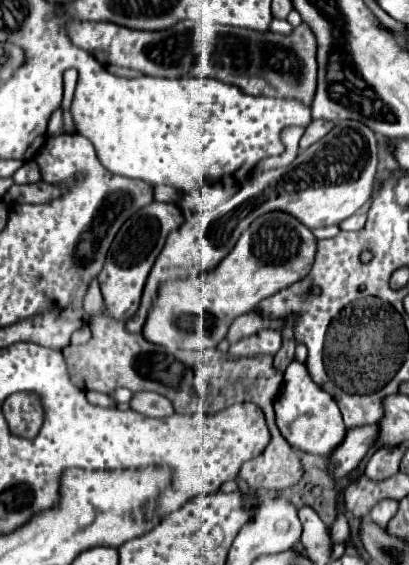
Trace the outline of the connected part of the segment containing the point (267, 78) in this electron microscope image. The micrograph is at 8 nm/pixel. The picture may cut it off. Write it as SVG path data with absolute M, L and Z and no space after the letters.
M302 23L290 35L258 33L240 27L216 27L216 45L212 51L212 77L242 87L252 95L292 97L304 103L312 103L316 91L316 37L312 29Z

